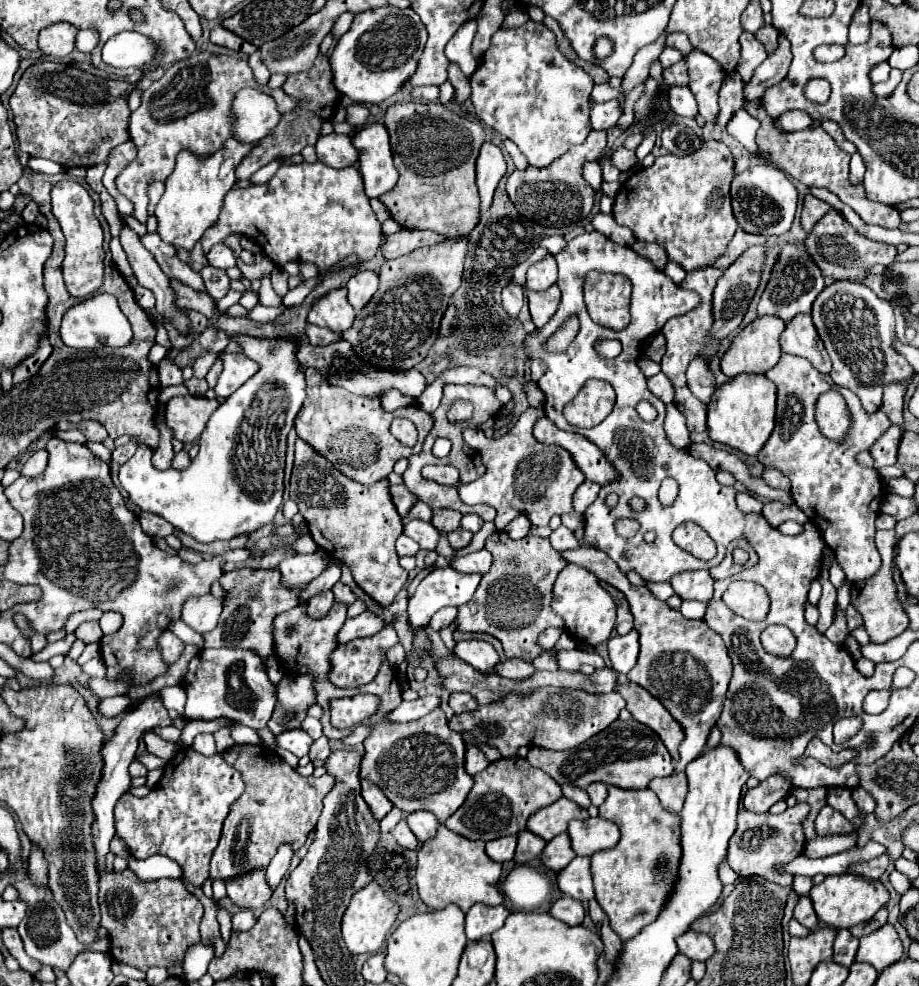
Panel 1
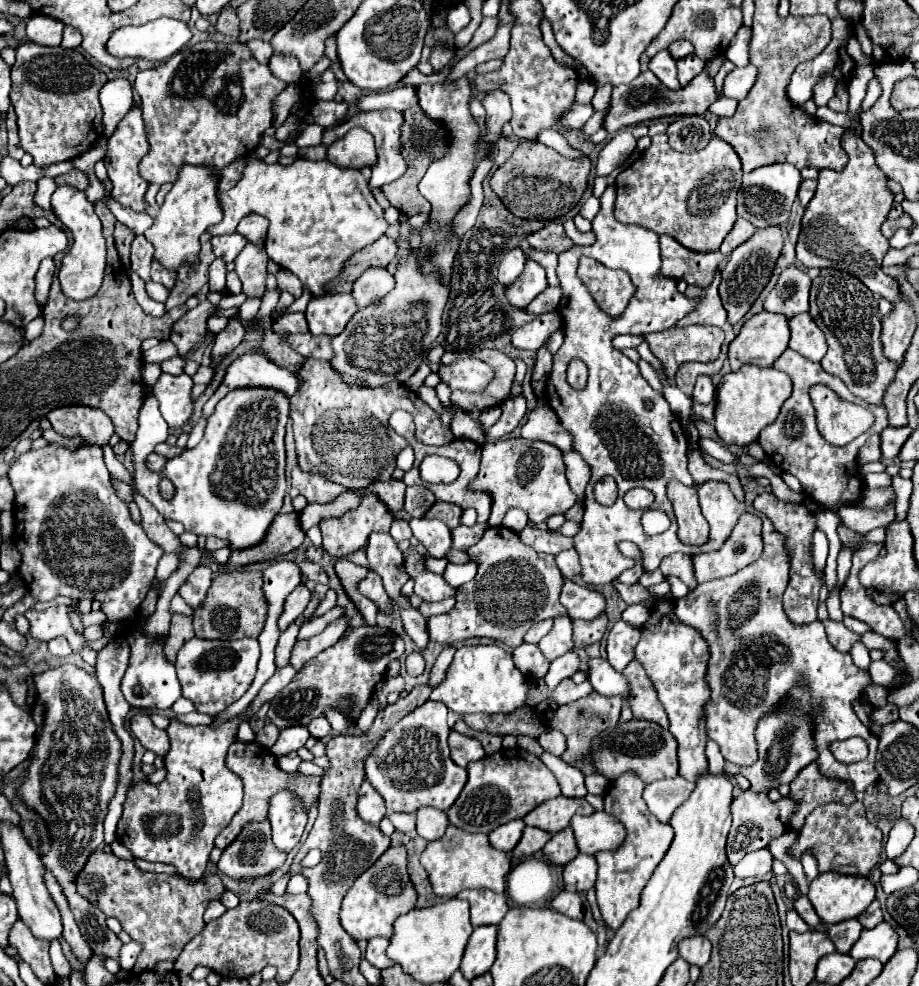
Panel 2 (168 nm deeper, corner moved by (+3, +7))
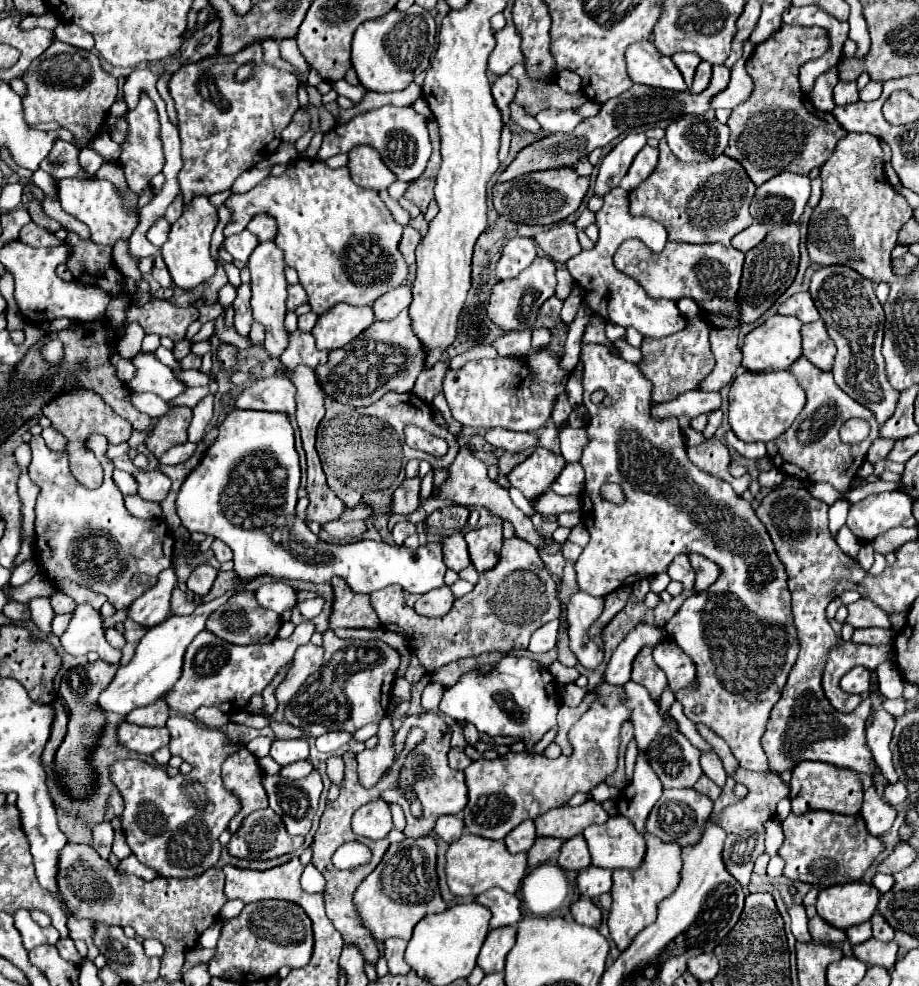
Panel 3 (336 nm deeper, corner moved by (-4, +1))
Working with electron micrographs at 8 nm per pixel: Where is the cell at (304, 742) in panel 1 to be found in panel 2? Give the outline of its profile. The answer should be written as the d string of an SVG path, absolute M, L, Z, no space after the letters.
M292 726L292 728L284 728L280 730L280 738L276 740L276 744L270 748L274 756L284 756L288 752L296 752L300 746L306 744L308 740L308 728L306 726Z

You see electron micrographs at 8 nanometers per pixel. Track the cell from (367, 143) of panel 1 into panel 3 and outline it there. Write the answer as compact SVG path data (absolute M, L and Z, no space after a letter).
M381 106L369 112L363 112L355 116L345 126L335 126L329 130L323 138L323 144L317 152L317 160L327 160L339 152L349 152L357 146L371 146L381 154L381 160L389 166L389 170L399 180L417 180L431 156L431 142L429 142L429 130L427 130L427 118L417 114L411 106Z

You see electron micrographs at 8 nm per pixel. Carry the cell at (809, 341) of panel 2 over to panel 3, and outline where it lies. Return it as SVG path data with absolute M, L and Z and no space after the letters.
M821 320L805 324L801 328L803 336L803 356L807 356L819 370L831 372L835 358L835 344L827 334L827 328Z

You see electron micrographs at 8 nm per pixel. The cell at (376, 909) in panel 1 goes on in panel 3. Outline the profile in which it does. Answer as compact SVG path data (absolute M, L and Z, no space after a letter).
M433 836L425 838L405 838L399 844L391 844L377 864L377 868L361 882L355 894L355 906L377 940L403 938L409 940L415 924L427 914L439 914L447 910L447 904L439 892L437 878L437 840Z

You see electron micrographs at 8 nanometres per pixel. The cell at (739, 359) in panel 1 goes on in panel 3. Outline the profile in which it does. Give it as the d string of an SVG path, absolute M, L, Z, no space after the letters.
M775 314L767 318L761 326L751 330L743 342L743 368L751 372L765 370L787 370L801 356L801 320L793 316Z

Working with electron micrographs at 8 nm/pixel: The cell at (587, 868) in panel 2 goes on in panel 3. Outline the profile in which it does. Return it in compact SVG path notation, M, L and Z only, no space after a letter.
M589 866L579 872L577 886L579 886L579 892L583 898L597 898L611 890L611 886L613 886L611 870L599 868L599 866Z

